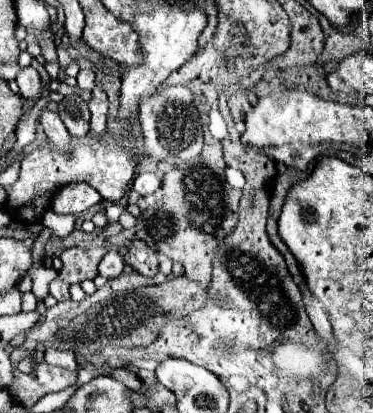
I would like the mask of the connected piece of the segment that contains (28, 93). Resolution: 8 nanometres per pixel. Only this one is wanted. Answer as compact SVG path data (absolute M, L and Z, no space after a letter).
M24 67L18 75L16 75L16 83L20 87L20 95L24 99L38 99L40 97L40 89L42 89L42 83L40 83L40 75L34 67Z

